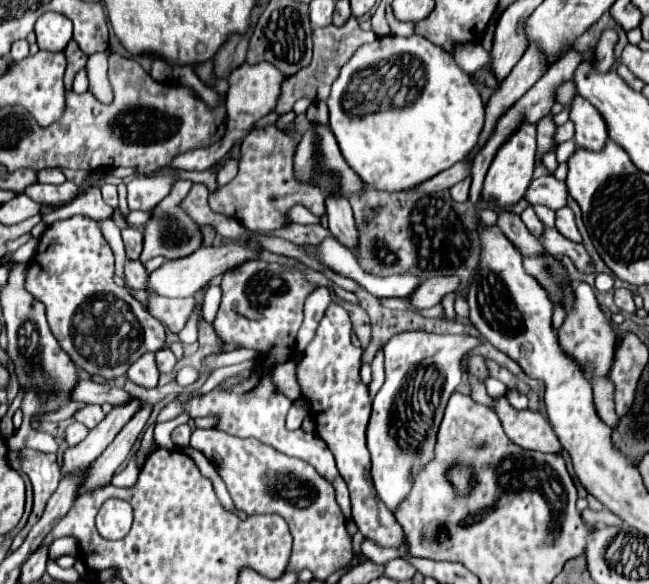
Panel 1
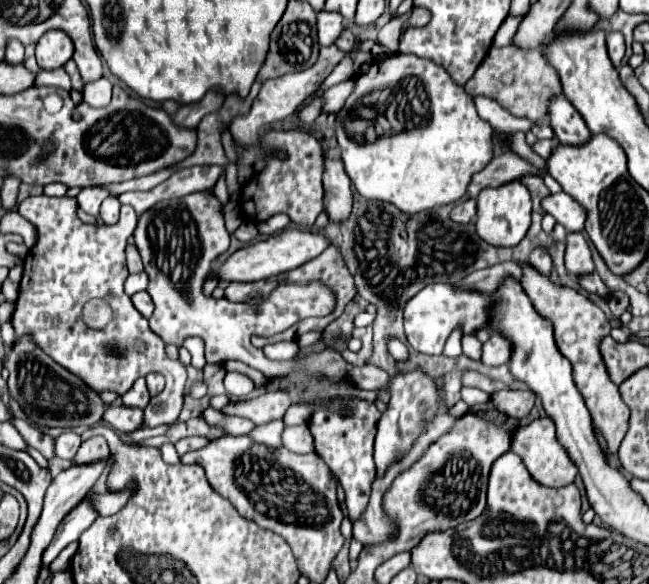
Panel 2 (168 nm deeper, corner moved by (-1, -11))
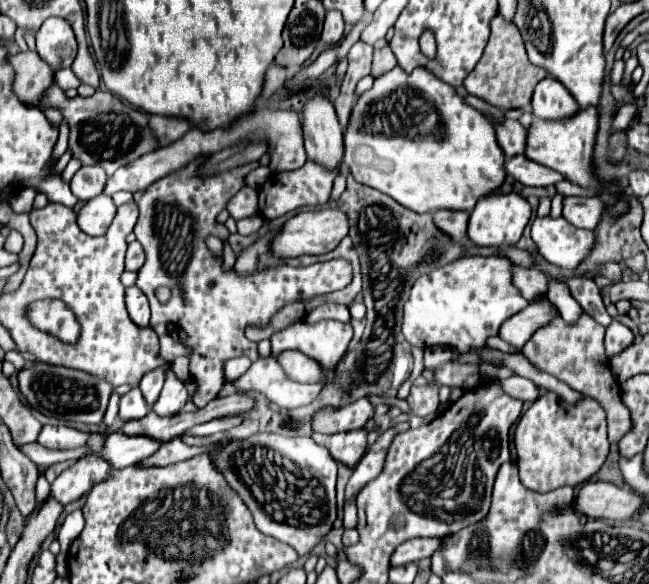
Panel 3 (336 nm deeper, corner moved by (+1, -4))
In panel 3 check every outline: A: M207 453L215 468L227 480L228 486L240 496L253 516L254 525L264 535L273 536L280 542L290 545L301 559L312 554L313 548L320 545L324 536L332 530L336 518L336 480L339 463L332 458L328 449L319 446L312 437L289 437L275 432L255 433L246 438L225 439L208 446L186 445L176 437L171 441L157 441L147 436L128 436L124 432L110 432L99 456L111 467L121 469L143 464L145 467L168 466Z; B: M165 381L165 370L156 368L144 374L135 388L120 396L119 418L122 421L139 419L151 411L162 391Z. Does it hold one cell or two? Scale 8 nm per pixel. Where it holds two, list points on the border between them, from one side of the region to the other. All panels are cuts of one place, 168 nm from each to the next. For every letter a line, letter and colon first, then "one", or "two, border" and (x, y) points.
A: two, border (165, 442), (153, 454), (142, 463)
B: two, border (138, 385), (144, 401), (150, 407)

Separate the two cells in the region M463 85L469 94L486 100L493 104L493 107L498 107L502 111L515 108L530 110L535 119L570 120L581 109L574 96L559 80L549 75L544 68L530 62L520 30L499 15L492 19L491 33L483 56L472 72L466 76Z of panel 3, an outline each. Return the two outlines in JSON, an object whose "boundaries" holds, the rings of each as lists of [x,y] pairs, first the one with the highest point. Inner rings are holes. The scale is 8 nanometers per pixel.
{"boundaries":[[[[496,15],[491,23],[491,33],[488,43],[472,72],[466,76],[463,82],[464,88],[480,99],[486,100],[493,107],[502,111],[515,108],[530,110],[534,89],[538,82],[544,80],[549,73],[540,66],[535,66],[528,59],[523,38],[518,27],[507,23],[503,17]]],[[[551,75],[538,82],[534,89],[530,112],[535,119],[547,121],[570,120],[580,110],[580,105],[568,89]]]]}

